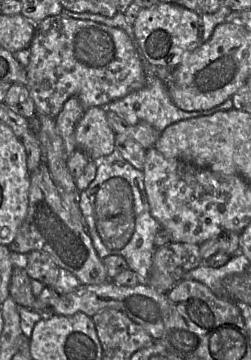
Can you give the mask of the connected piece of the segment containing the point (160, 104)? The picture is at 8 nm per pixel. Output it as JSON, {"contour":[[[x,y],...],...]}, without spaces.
{"contour":[[[144,62],[146,84],[125,97],[110,102],[106,110],[116,113],[129,125],[145,121],[162,132],[166,127],[181,120],[209,116],[210,110],[186,112],[178,108],[168,93],[168,85],[155,74],[154,68]]]}

